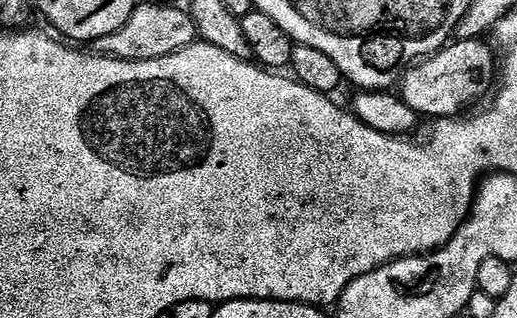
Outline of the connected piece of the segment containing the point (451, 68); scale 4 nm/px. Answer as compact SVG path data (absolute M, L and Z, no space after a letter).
M458 40L439 50L437 54L413 63L400 78L402 102L418 116L427 114L430 120L459 117L465 111L462 110L465 106L470 106L477 98L485 96L486 85L489 84L490 77L496 74L494 58L484 43L482 40Z

